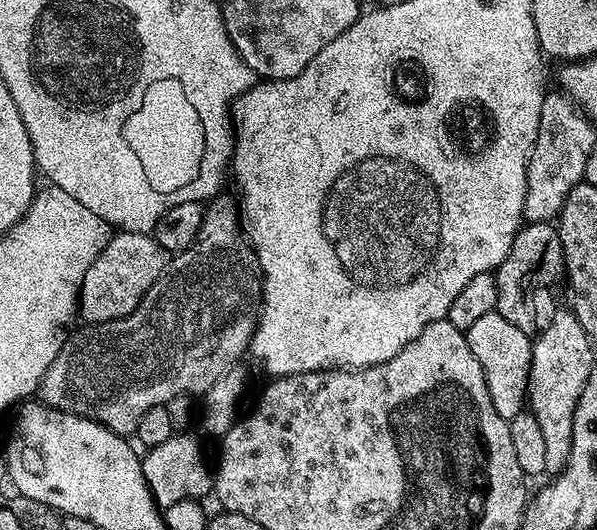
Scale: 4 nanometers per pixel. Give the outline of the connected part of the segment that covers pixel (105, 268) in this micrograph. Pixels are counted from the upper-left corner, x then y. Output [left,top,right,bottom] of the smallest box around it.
[78,231,169,325]

